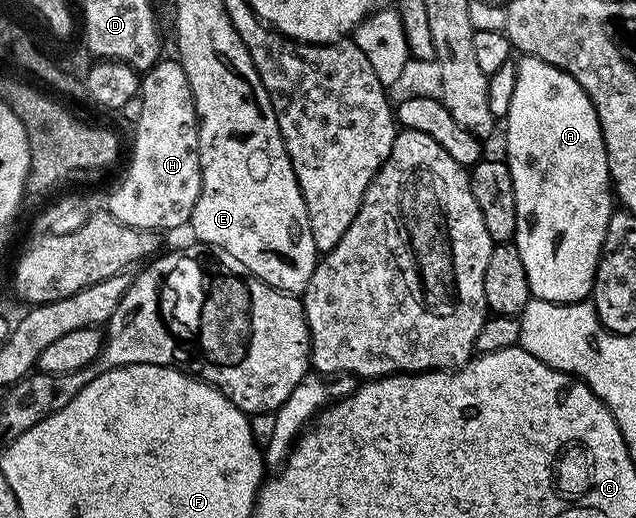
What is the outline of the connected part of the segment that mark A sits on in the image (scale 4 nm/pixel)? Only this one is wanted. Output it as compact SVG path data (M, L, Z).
M522 55L517 62L517 83L515 96L511 96L511 108L508 118L504 119L505 154L509 163L511 180L515 184L515 212L517 213L517 237L515 245L519 252L519 260L523 260L523 268L527 272L529 293L534 298L542 298L548 302L580 302L590 297L593 288L593 277L597 271L597 261L601 258L603 240L607 236L607 224L615 212L615 198L611 193L609 181L609 165L603 132L599 124L599 116L587 96L587 92L567 72L547 64L533 55Z

